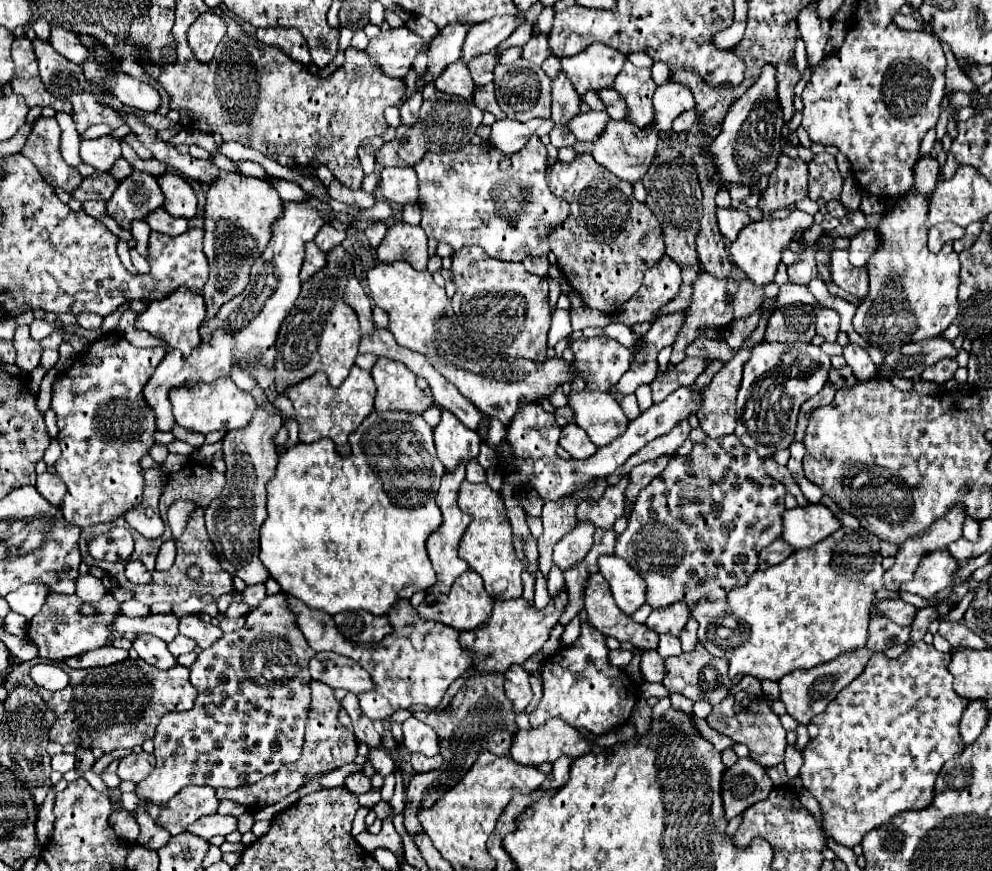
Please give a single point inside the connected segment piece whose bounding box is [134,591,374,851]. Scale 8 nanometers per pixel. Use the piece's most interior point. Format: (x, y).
(248, 720)

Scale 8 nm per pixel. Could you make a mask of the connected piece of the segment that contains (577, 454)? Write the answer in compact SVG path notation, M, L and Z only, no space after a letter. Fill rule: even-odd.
M568 423L562 427L558 445L566 449L572 459L588 459L598 449L596 445L592 445L592 441L588 441L588 433L584 433L576 423Z

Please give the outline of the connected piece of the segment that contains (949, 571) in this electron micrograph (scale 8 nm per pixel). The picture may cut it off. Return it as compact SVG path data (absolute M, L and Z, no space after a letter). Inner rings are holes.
M936 549L936 553L928 553L924 561L920 561L914 579L906 581L900 589L908 593L916 593L924 599L936 597L936 593L944 591L946 587L962 585L966 579L956 577L958 561L950 555L948 549Z

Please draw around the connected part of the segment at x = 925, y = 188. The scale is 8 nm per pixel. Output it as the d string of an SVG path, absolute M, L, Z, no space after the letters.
M920 155L914 169L914 191L894 201L890 207L886 207L876 227L876 231L880 233L880 245L866 265L870 275L870 291L868 297L856 309L854 331L862 339L866 339L868 345L880 347L884 351L892 351L894 347L900 347L904 343L938 337L958 315L958 271L960 271L958 253L952 249L952 241L944 245L940 253L932 253L926 247L928 195L934 191L936 181L938 181L938 161L932 155Z

